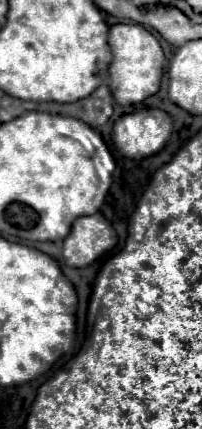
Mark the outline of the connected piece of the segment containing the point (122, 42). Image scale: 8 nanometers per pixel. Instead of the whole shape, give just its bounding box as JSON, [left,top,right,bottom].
[109,23,165,105]

